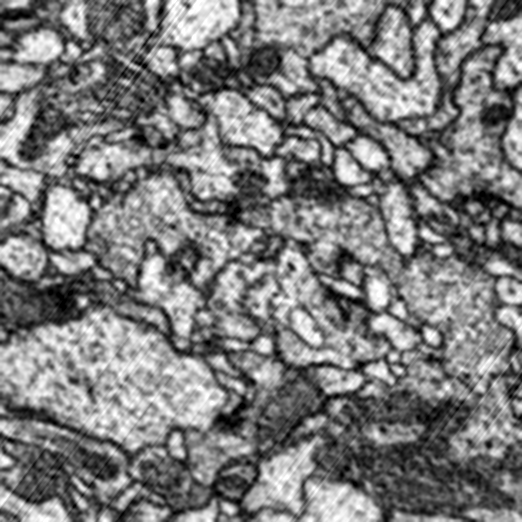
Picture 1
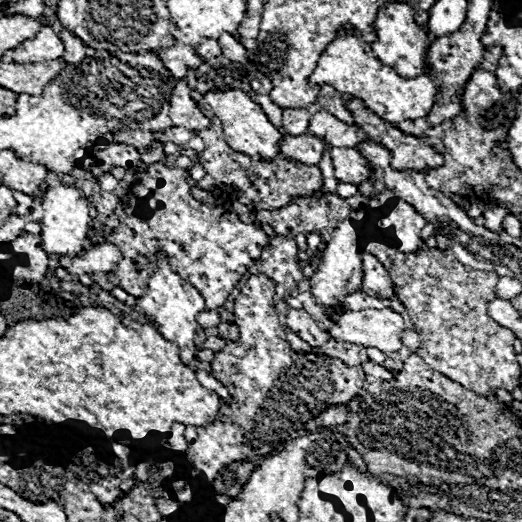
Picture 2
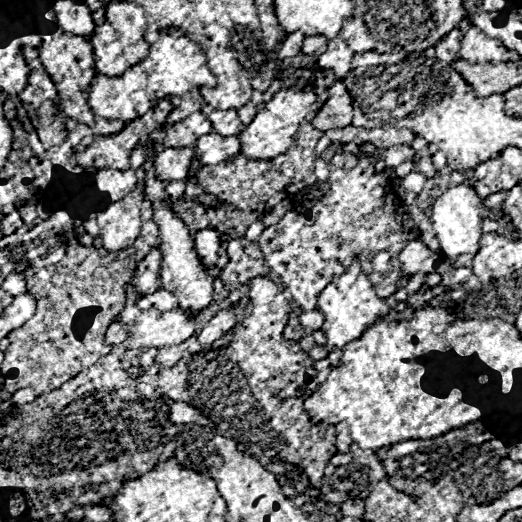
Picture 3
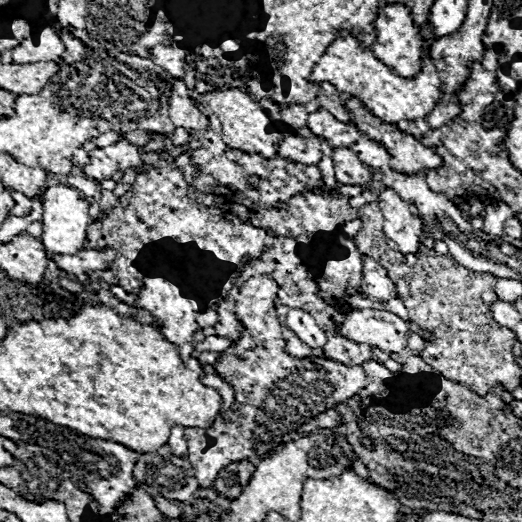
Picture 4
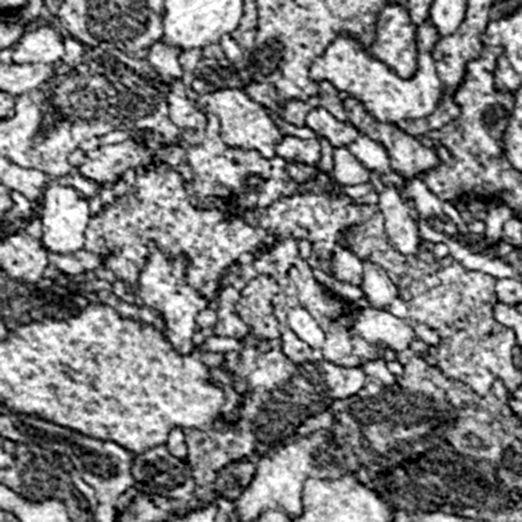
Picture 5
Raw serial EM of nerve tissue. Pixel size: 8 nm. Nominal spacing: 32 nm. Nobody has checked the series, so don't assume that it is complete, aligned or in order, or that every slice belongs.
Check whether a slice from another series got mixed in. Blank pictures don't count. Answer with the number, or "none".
none

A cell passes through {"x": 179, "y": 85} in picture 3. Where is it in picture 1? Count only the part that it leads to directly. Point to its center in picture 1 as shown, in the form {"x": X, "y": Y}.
{"x": 348, "y": 66}

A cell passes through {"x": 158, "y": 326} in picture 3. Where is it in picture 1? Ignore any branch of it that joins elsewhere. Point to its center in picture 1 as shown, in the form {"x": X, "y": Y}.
{"x": 404, "y": 338}

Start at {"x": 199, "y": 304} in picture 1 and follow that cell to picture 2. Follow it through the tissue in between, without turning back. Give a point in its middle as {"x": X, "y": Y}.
{"x": 172, "y": 304}

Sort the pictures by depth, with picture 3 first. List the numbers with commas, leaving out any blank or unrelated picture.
3, 2, 4, 5, 1

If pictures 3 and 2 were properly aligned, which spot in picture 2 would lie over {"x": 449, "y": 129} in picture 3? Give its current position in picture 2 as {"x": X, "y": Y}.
{"x": 72, "y": 129}

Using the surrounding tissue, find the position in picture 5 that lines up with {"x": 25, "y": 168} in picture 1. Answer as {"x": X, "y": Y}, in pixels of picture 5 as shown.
{"x": 25, "y": 168}

